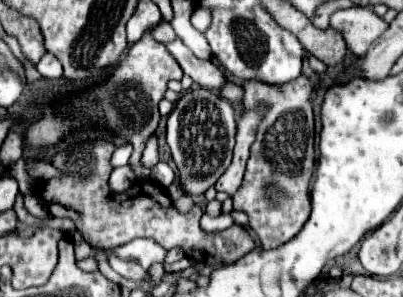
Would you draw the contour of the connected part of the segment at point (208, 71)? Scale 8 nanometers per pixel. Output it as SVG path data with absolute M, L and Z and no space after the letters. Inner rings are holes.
M180 38L166 42L166 50L178 60L180 68L186 76L190 76L198 86L202 88L220 88L226 82L224 72L214 66L210 60L198 60L186 44L182 44Z

